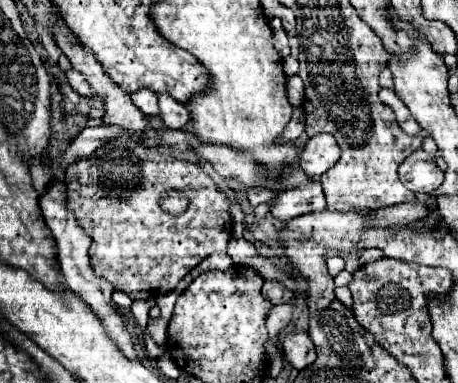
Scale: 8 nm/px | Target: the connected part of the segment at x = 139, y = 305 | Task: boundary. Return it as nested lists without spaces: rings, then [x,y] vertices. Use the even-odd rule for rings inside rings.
[[[134,301],[132,303],[132,313],[134,313],[134,317],[143,331],[145,331],[148,323],[148,309],[152,305],[154,305],[154,301]]]

